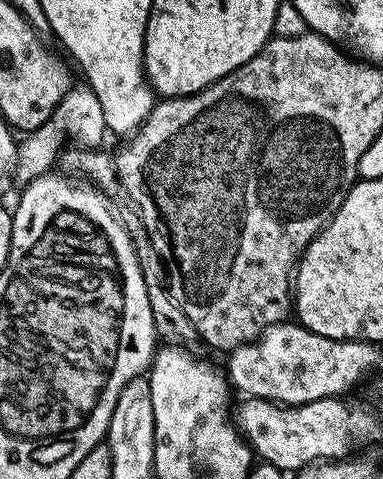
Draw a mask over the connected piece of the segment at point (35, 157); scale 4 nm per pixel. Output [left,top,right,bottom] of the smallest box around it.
[16,86,108,182]

